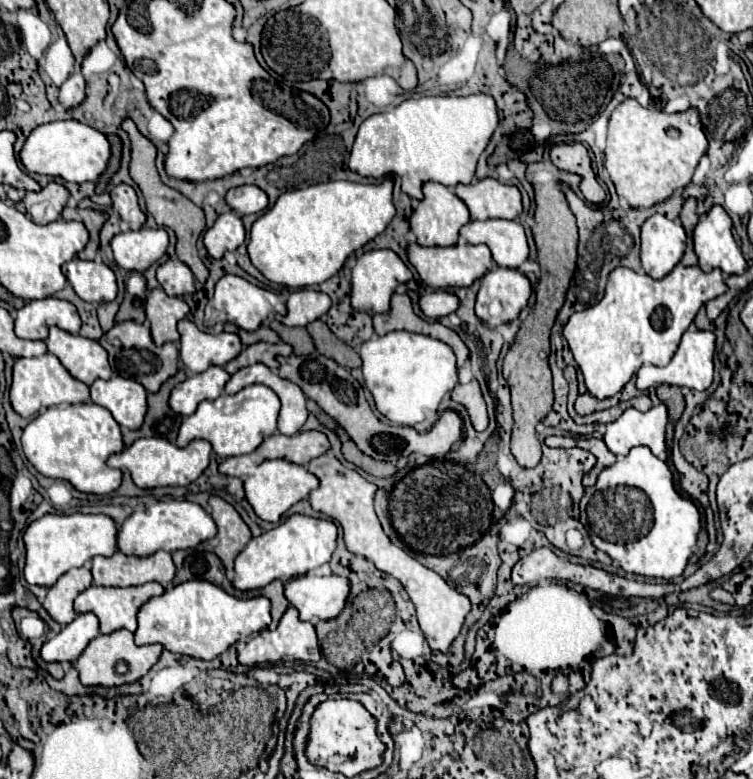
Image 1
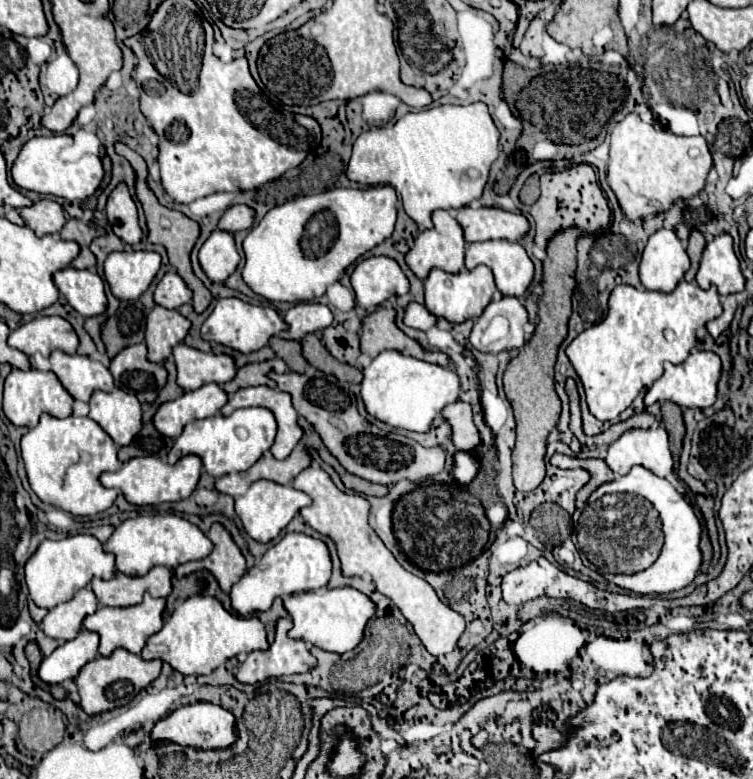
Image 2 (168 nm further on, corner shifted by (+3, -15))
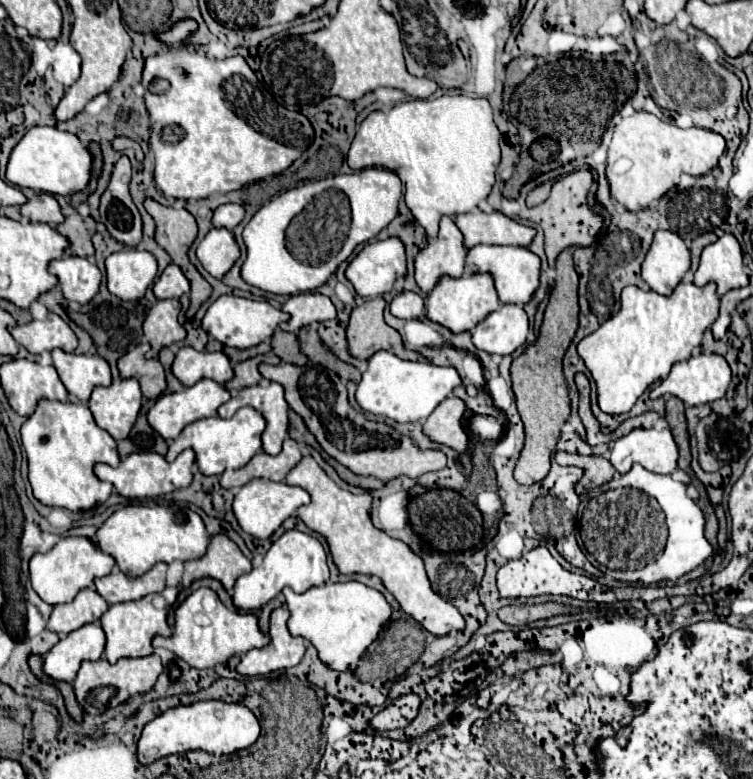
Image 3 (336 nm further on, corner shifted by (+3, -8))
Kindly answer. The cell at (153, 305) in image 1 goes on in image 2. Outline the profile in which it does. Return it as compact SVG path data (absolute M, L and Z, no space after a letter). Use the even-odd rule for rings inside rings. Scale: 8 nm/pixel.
M154 306L146 320L146 346L150 362L164 362L170 358L172 348L184 340L190 322L178 312Z

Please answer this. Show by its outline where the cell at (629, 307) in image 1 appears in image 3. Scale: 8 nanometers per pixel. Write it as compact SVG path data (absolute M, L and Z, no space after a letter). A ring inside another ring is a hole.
M680 281L668 297L626 285L620 297L620 311L576 345L596 383L600 409L608 415L628 413L654 381L664 379L674 363L692 355L692 349L702 341L702 333L716 321L718 305L714 283L696 287Z

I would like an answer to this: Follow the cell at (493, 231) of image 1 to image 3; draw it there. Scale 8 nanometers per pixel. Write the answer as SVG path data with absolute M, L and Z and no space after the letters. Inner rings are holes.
M474 245L466 257L466 275L472 273L492 273L496 291L502 303L518 303L524 305L530 301L532 293L538 287L540 275L540 259L528 247L518 245Z

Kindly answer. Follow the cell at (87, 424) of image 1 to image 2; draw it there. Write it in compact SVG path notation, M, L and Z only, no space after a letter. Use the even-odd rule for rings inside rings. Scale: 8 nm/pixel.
M42 414L38 426L30 428L22 436L22 458L24 458L30 488L36 492L36 496L44 504L52 504L56 508L62 508L62 510L74 514L74 516L94 516L94 514L108 510L114 504L118 490L104 488L100 484L98 476L106 470L118 470L120 468L120 460L118 460L116 452L118 452L116 444L110 440L110 436L92 418L76 418L76 416L54 418L50 414Z

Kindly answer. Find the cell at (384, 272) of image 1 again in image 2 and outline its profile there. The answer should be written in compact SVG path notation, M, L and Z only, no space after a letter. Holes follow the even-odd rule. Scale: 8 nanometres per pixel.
M372 256L356 264L350 276L356 304L364 310L376 308L390 296L406 294L410 284L398 262L390 256Z

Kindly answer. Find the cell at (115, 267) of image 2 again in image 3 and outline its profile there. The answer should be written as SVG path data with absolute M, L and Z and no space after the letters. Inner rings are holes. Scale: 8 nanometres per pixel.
M122 249L106 257L108 289L112 295L132 301L140 299L148 285L154 281L158 263L150 251Z

